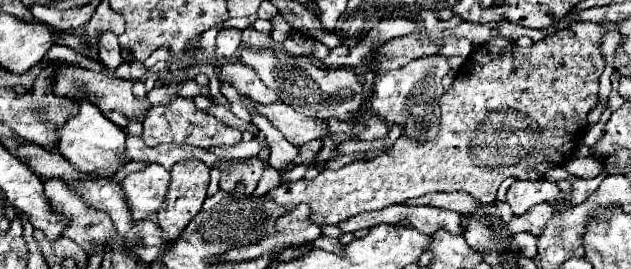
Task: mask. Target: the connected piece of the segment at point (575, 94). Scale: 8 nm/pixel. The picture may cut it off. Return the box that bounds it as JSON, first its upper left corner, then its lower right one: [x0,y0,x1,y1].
[266,22,606,224]

